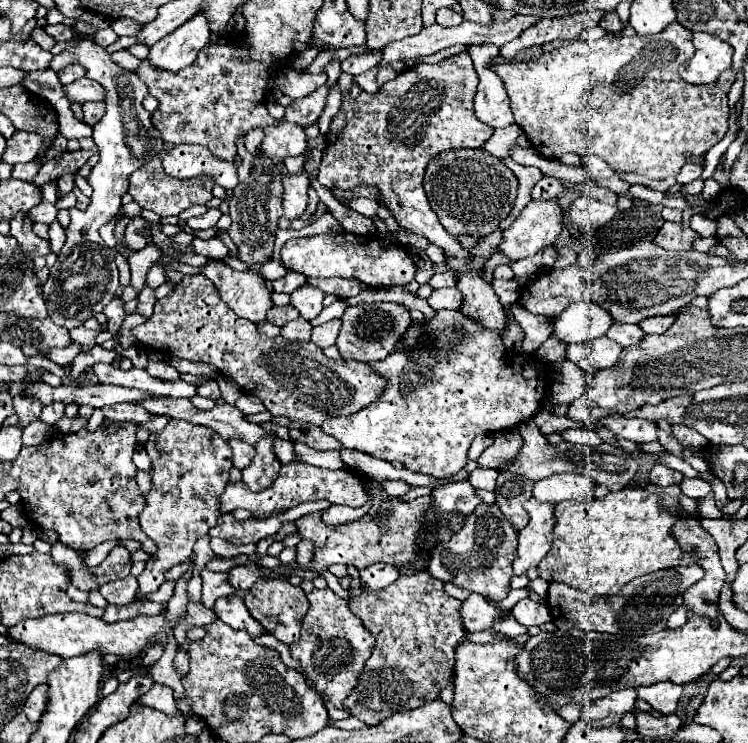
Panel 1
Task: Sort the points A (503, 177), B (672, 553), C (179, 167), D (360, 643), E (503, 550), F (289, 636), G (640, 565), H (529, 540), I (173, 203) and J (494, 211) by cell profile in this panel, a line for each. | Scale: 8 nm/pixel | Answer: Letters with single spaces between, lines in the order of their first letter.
A J
B G
C
D
E
F
H
I

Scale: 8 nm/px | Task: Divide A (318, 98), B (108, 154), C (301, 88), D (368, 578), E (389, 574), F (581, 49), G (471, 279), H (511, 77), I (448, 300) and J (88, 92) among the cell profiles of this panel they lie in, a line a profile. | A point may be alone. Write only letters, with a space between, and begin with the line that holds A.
A
B
C
D E
F H
G
I
J

